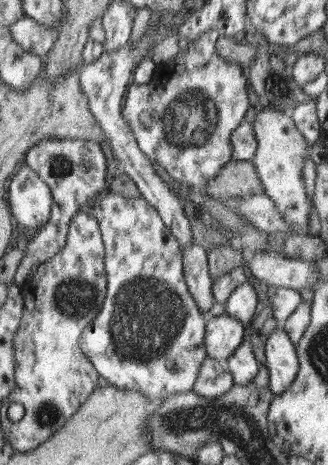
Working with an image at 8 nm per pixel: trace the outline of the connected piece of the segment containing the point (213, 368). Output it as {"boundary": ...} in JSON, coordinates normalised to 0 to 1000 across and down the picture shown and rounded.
{"boundary":[[[631,770],[607,796],[607,815],[588,843],[625,856],[655,858],[701,845],[713,828],[713,813],[692,785],[649,770]]]}

